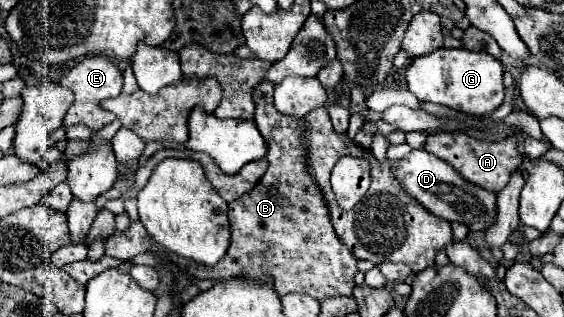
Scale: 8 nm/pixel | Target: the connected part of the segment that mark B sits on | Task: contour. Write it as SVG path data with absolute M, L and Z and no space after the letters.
M262 81L254 89L254 121L262 133L262 137L268 143L268 171L264 177L252 187L252 191L244 193L244 197L238 197L236 201L230 203L230 225L232 225L232 247L228 247L228 255L224 255L224 261L220 265L196 265L196 261L184 261L182 257L176 257L174 253L164 251L164 247L152 243L152 237L148 237L148 231L140 221L132 221L126 231L116 231L112 237L106 241L106 255L120 259L120 261L130 261L132 257L148 251L158 251L168 255L180 269L186 267L190 275L196 279L212 279L212 281L226 281L232 275L242 275L250 279L266 279L270 277L274 281L276 293L282 297L286 293L306 293L318 301L326 297L350 297L354 289L354 275L358 273L356 263L358 259L352 257L348 247L336 237L332 223L330 223L330 213L328 207L324 205L322 193L316 189L316 181L308 177L308 159L304 157L304 129L300 129L300 119L296 117L284 117L272 103L272 91L274 85L270 81Z

